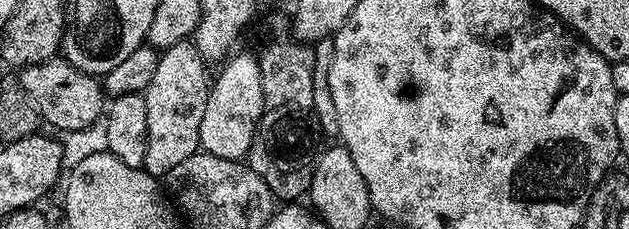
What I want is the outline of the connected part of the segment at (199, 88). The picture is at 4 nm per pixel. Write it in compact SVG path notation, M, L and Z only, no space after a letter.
M195 41L179 42L162 51L154 80L150 80L143 96L146 100L146 160L143 169L149 174L163 176L170 168L182 164L186 156L200 150L202 112L210 89L209 75L204 75L206 63L196 51Z

